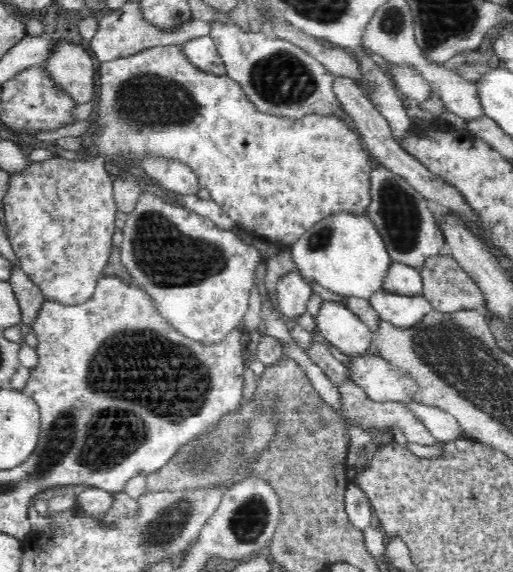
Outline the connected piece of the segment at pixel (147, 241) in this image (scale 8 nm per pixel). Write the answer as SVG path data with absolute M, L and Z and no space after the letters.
M151 193L138 198L138 206L127 214L122 230L120 256L124 269L142 291L150 294L158 315L176 330L195 342L206 344L222 343L235 327L242 326L245 330L244 316L249 310L250 292L264 262L254 245L245 244L231 230L222 230L210 219L176 204L166 195L158 197Z

